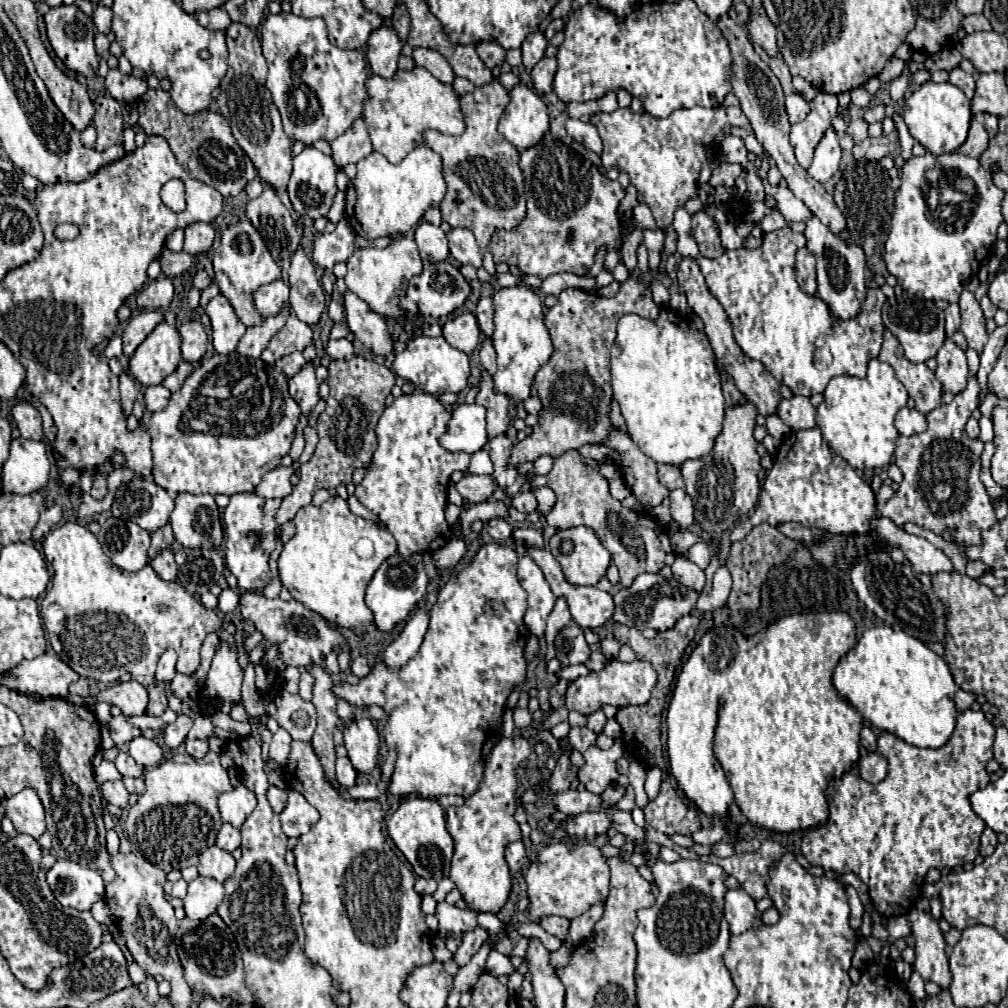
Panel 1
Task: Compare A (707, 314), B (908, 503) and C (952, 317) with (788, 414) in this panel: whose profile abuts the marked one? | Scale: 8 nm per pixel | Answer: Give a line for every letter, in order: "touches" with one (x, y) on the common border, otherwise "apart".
A: touches (777, 404)
B: apart
C: apart

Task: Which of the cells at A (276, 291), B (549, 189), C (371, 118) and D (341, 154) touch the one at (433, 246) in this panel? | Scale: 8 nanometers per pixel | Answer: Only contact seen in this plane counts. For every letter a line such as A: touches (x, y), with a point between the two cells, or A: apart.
A: apart
B: apart
C: apart
D: apart

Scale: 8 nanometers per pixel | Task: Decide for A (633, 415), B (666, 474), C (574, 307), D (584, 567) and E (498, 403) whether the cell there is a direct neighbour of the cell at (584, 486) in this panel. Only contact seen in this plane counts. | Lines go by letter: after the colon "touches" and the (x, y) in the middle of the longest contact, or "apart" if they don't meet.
A: apart
B: apart
C: touches (565, 451)
D: touches (595, 535)
E: apart

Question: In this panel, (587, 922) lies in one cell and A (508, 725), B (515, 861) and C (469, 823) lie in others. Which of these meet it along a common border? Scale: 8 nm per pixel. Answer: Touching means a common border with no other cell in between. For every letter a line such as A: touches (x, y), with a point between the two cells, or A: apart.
A: apart
B: apart
C: apart

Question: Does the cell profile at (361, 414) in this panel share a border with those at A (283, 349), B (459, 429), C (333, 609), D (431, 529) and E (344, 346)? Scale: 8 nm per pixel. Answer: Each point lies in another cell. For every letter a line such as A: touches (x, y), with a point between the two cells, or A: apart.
A: apart
B: apart
C: touches (299, 509)
D: touches (376, 438)
E: touches (342, 359)

